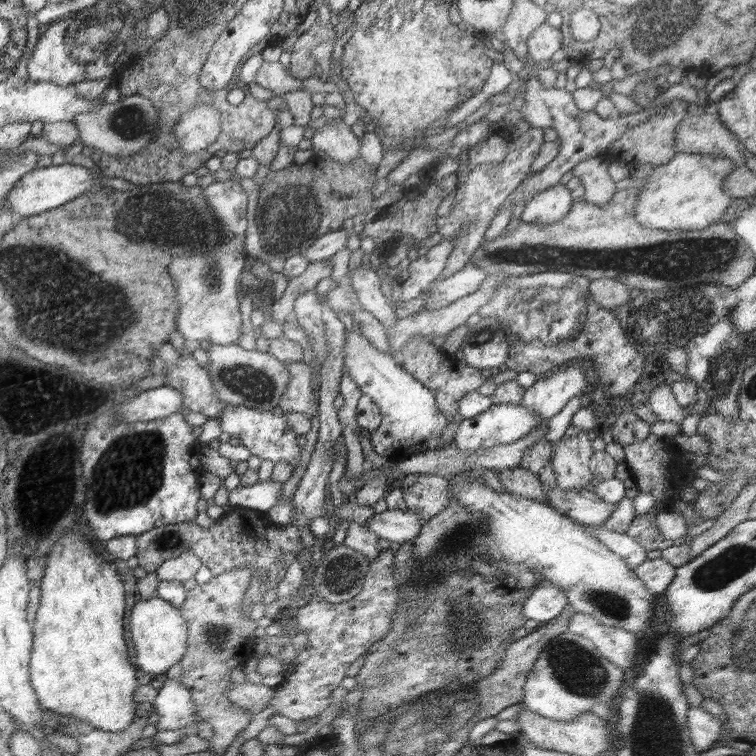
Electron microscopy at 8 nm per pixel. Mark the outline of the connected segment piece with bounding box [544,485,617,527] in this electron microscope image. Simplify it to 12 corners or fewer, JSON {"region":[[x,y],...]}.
{"region":[[544,488],[552,507],[588,527],[617,507],[594,491]]}

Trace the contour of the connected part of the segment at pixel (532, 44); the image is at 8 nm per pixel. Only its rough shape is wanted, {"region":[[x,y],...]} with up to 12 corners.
{"region":[[548,23],[527,40],[535,66],[560,50],[563,34]]}

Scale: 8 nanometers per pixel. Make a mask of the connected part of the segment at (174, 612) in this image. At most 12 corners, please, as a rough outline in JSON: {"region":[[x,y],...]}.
{"region":[[162,597],[130,612],[134,660],[164,674],[186,656],[186,619]]}

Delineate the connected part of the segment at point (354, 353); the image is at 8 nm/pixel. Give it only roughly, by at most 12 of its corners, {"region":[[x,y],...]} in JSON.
{"region":[[360,332],[344,364],[383,413],[370,434],[396,461],[442,448],[434,394]]}

